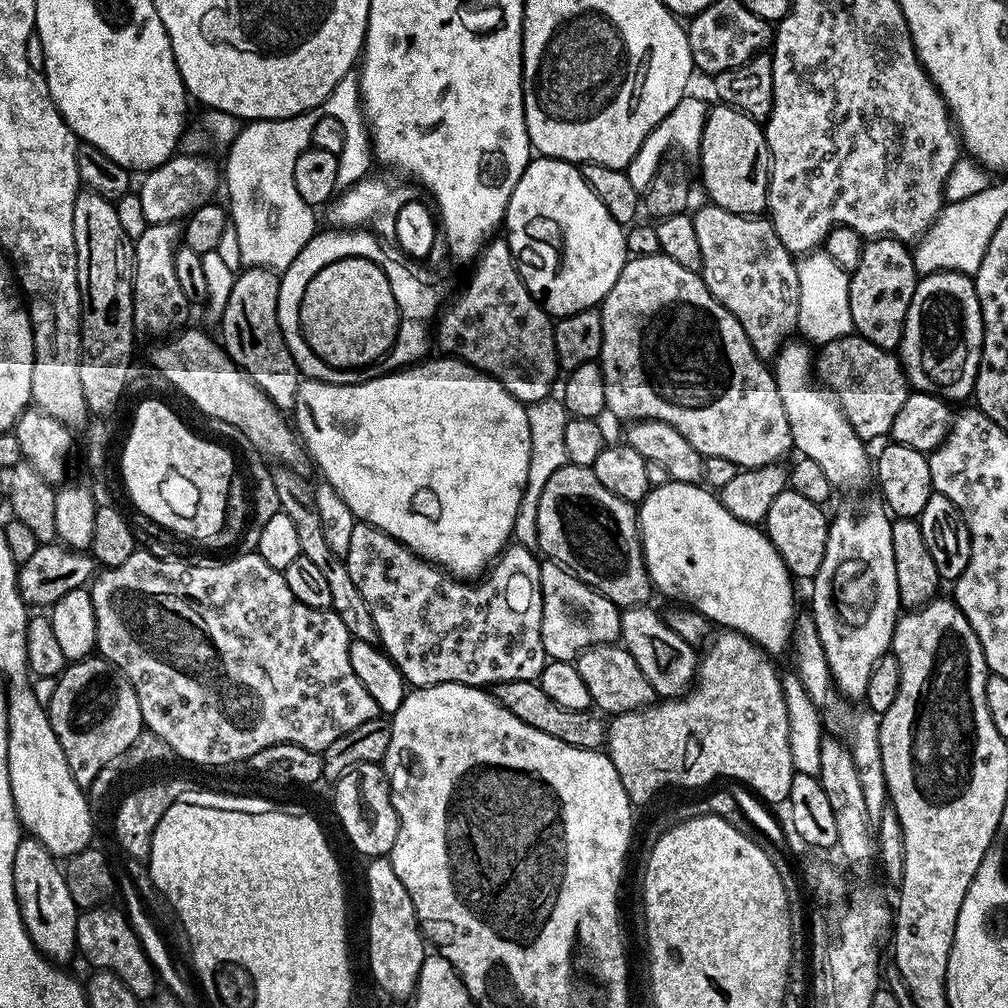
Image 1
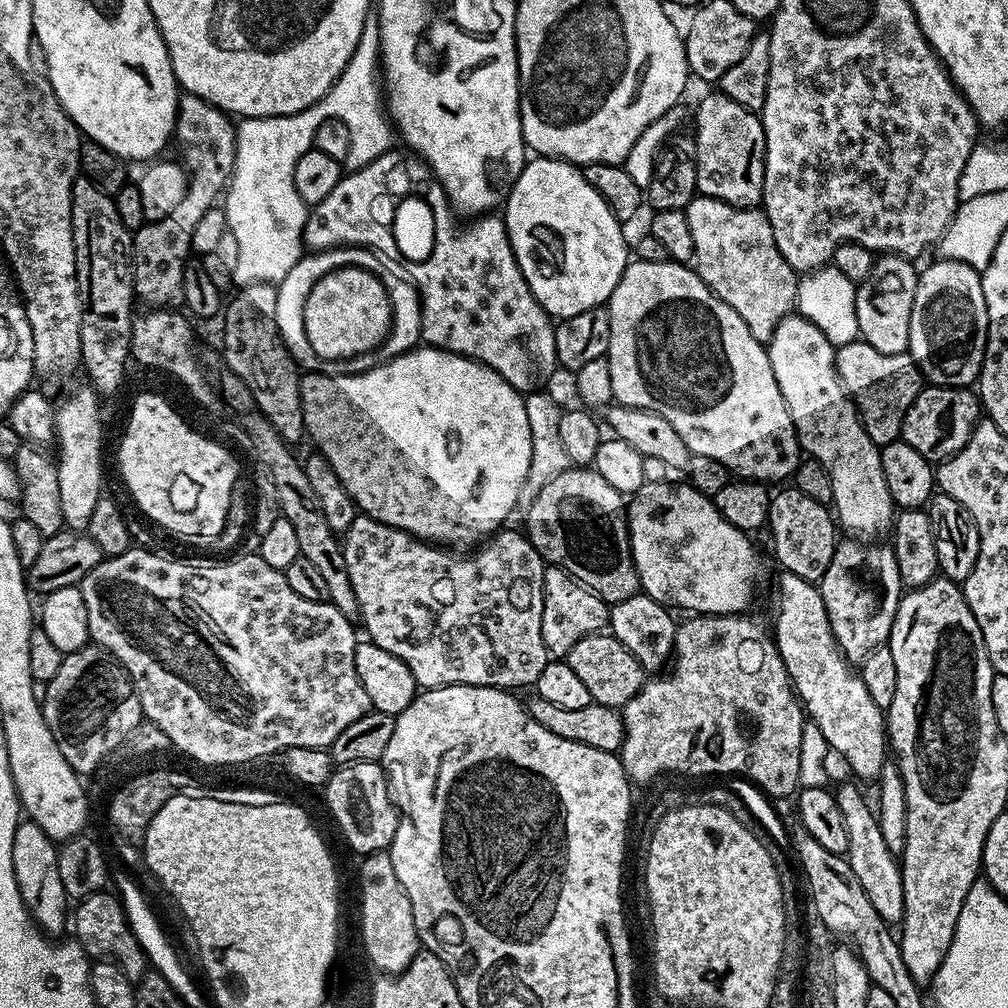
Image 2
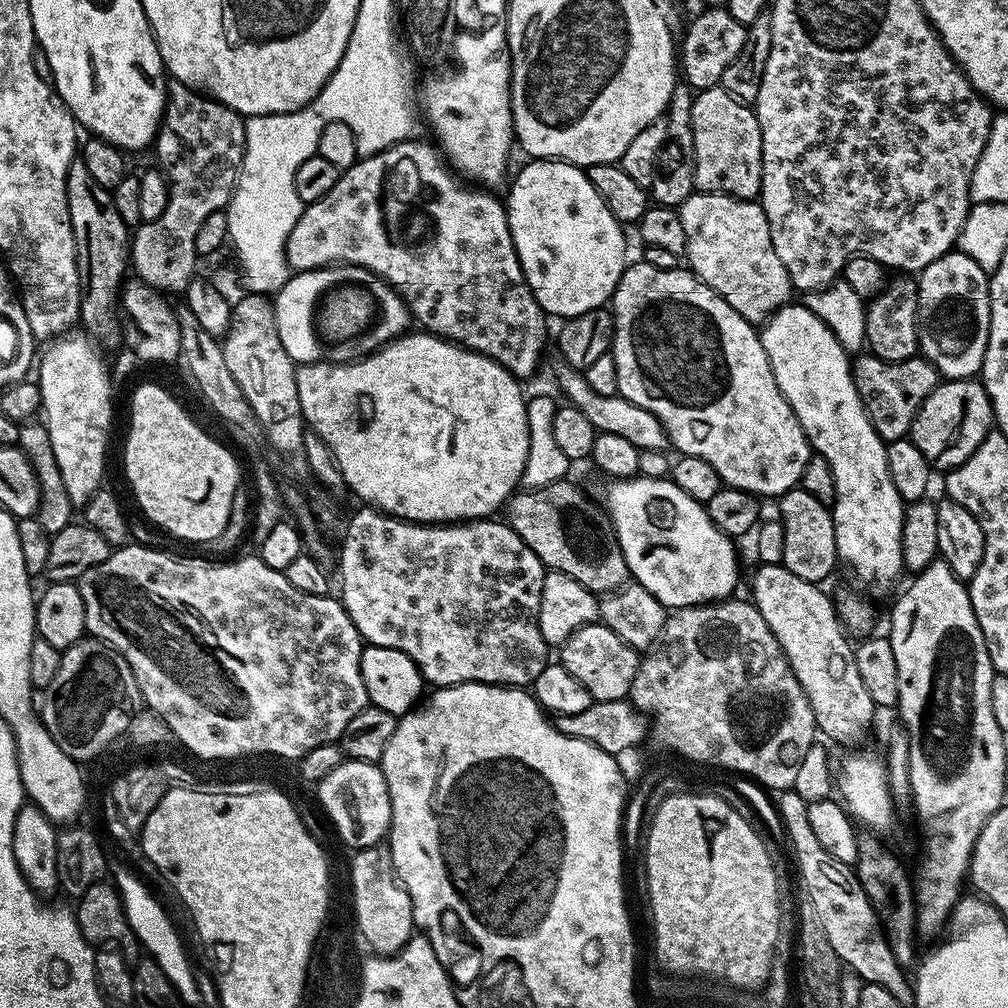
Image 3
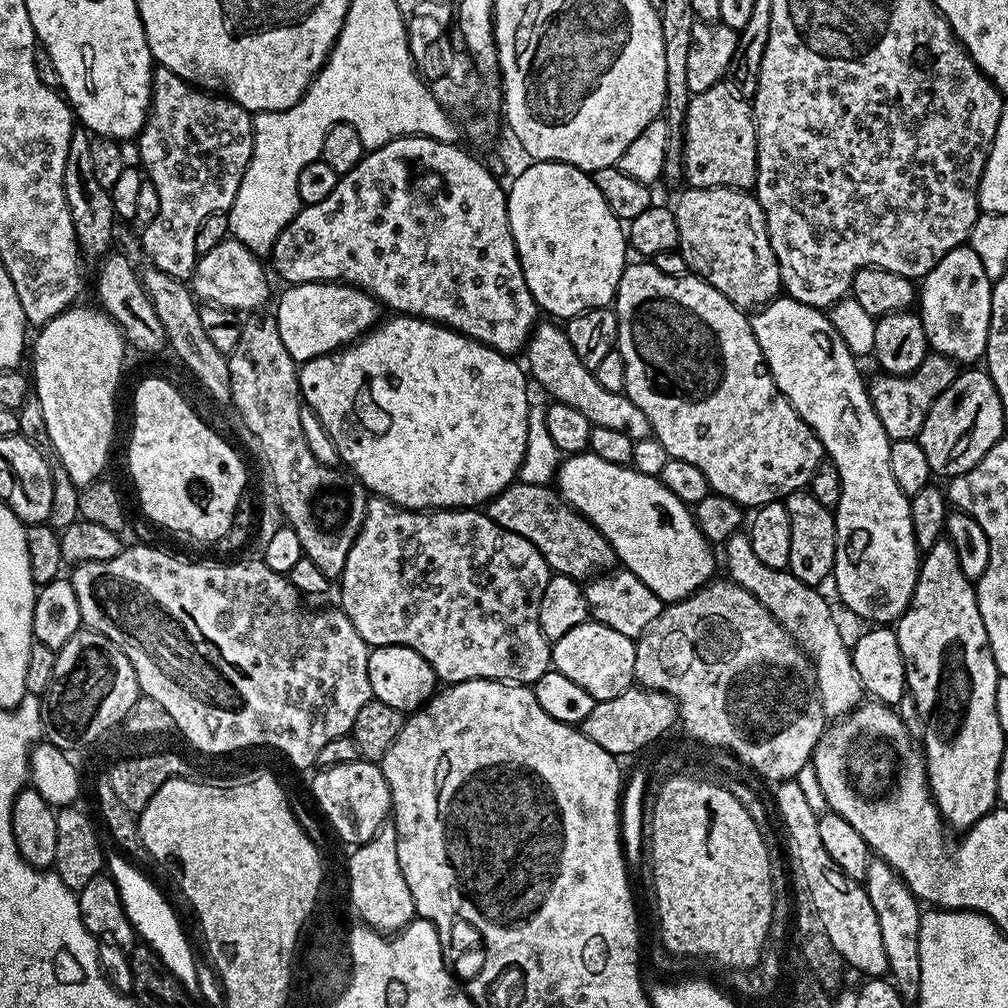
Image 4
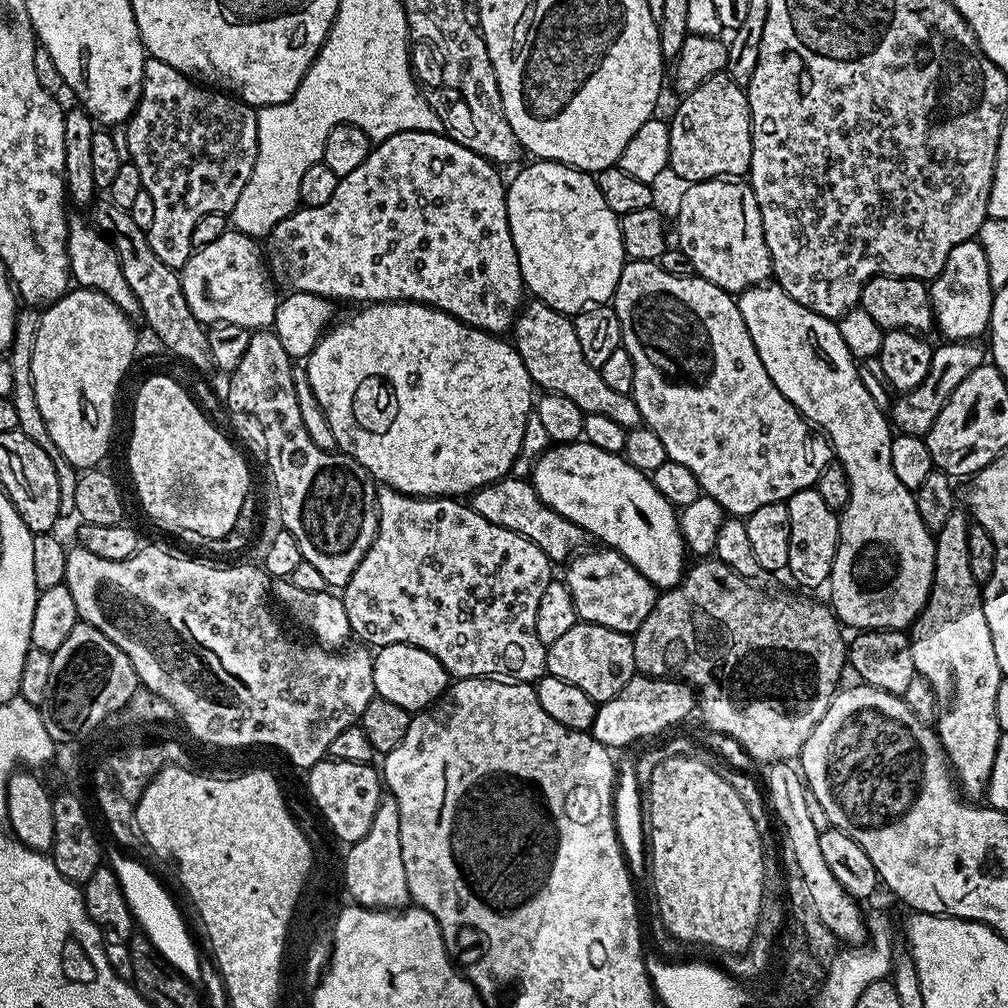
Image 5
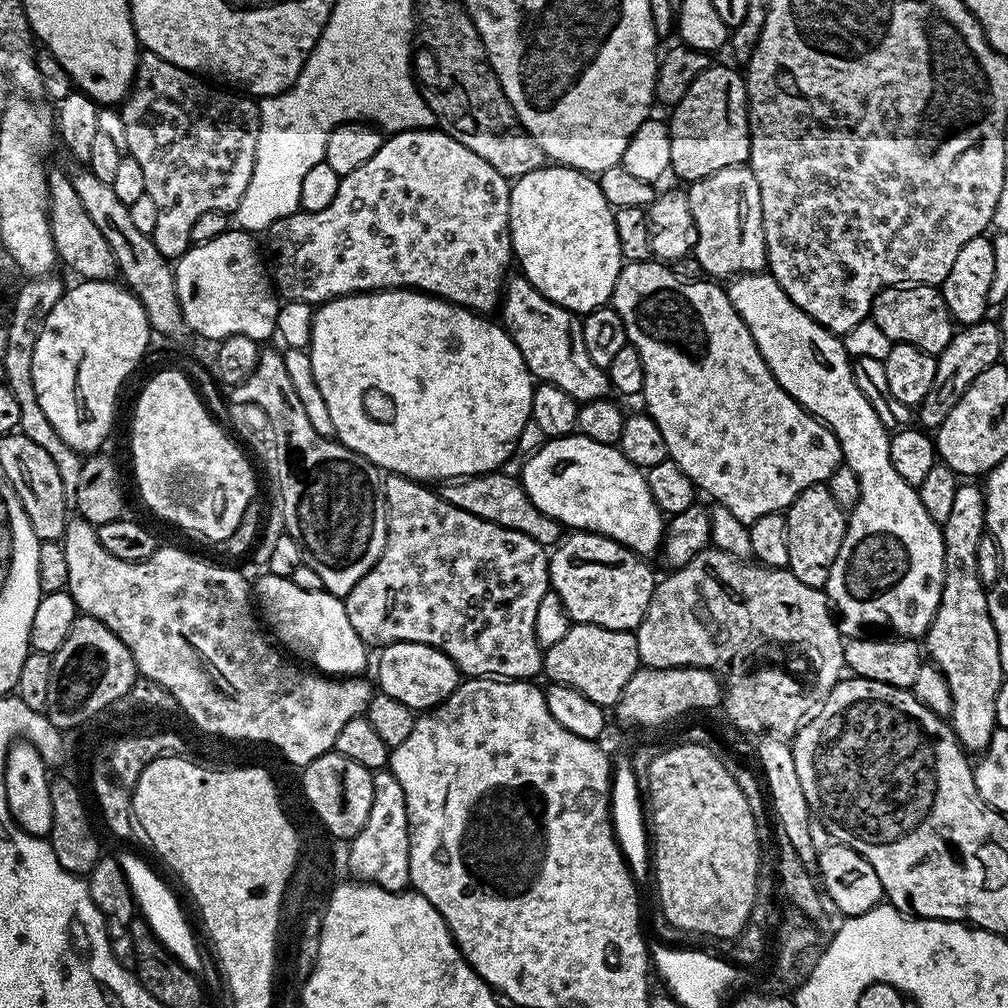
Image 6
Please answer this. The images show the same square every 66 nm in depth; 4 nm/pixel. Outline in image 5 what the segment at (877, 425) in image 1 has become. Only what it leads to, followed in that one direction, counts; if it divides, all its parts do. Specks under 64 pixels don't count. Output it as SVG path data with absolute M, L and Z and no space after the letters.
M940 342L940 345L937 343L933 347L928 376L914 390L899 393L892 404L892 412L890 408L891 423L903 435L927 436L930 426L934 426L934 418L938 418L938 410L946 406L950 394L958 390L962 378L966 378L966 374L978 370L978 366L986 363L985 349L983 352L978 345L976 342Z

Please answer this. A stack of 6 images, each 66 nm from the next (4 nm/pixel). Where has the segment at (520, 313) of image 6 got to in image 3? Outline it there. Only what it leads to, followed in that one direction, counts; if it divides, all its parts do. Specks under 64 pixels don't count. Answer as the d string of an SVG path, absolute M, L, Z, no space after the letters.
M565 364L559 365L559 367L556 372L556 380L566 396L564 398L575 408L582 410L582 414L586 414L590 426L594 426L597 432L619 434L631 442L634 447L639 448L641 452L646 450L663 452L669 447L668 436L664 433L662 422L658 422L658 418L654 418L654 414L650 410L642 410L642 406L634 406L618 394L614 396L594 394L594 390L590 390L590 382L586 382L583 371Z

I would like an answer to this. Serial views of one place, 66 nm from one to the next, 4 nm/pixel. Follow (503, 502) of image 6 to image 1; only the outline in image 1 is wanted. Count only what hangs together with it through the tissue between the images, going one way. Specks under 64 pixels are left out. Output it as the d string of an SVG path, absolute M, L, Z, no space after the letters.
M566 463L558 474L546 482L546 490L542 490L542 498L538 498L538 549L549 560L556 561L579 580L586 582L595 592L614 602L616 607L638 608L649 603L654 596L652 579L644 561L644 547L640 541L640 522L637 509L630 502L618 498L618 494L610 494L602 482L592 473L591 468Z

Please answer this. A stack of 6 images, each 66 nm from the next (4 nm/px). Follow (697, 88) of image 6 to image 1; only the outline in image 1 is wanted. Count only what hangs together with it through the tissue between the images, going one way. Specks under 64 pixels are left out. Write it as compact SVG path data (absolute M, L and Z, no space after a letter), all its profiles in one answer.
M713 103L708 110L706 126L702 130L702 142L698 153L700 160L700 180L704 183L704 192L711 203L722 210L730 210L730 214L763 217L768 210L768 139L764 136L761 121L742 114L742 110L734 110L728 104Z

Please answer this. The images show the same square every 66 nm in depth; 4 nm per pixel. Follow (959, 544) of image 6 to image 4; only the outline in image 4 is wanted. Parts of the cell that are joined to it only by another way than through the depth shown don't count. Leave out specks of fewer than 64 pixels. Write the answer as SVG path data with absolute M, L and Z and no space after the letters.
M947 538L936 540L934 546L923 553L920 579L916 582L912 601L894 627L898 646L902 646L907 691L913 698L918 716L923 718L922 755L928 770L928 788L941 817L951 827L953 824L959 830L967 830L997 807L996 783L1002 750L1006 746L1006 733L1002 726L998 726L998 714L994 710L998 673L986 638L986 626L982 626L982 614L978 614L976 590L973 581L962 574L958 554Z

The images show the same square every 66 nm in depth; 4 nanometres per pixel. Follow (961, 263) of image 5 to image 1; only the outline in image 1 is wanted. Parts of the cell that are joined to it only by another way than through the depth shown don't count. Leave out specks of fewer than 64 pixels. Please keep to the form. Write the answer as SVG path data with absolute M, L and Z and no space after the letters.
M932 272L916 281L914 298L904 319L904 333L900 339L898 355L908 375L908 383L917 392L942 396L949 402L964 400L973 395L976 375L980 369L980 355L984 345L984 323L978 302L975 279L961 272Z

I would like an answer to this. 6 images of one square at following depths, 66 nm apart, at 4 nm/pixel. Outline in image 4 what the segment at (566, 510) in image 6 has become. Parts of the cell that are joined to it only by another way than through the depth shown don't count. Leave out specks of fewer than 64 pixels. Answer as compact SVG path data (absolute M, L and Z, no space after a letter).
M590 450L569 455L561 463L555 477L555 487L564 503L569 504L601 532L616 552L616 559L627 571L633 572L643 584L650 586L654 594L662 602L685 600L693 592L700 591L713 579L718 560L712 557L713 545L700 533L696 525L693 509L683 504L660 479L647 476L631 466L606 462L606 458L598 458Z

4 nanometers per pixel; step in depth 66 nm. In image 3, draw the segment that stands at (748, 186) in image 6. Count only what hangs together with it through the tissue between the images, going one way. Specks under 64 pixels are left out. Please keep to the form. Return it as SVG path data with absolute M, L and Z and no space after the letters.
M693 192L678 209L686 229L687 267L710 286L746 322L763 325L793 299L792 279L774 250L763 206L756 200L739 200L721 192Z

